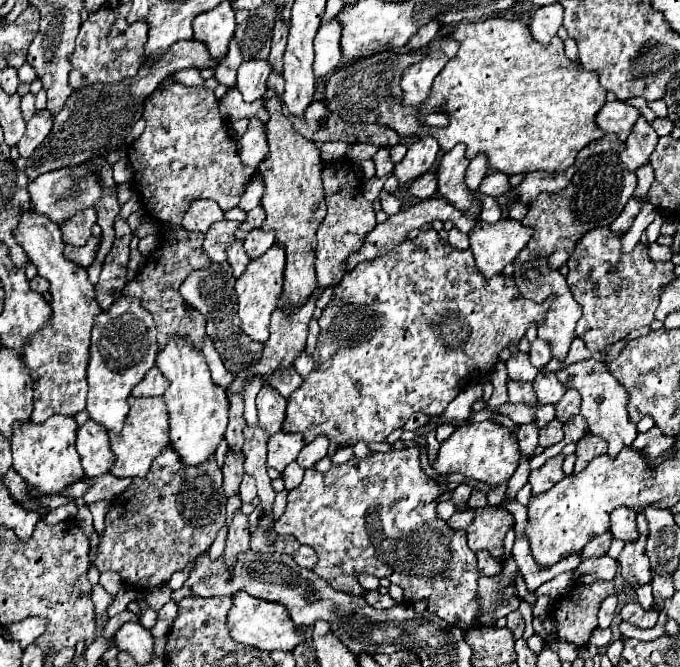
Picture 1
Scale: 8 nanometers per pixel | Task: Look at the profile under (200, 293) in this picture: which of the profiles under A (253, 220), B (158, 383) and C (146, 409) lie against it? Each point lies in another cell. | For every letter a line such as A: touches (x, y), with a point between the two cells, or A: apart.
A: apart
B: apart
C: apart

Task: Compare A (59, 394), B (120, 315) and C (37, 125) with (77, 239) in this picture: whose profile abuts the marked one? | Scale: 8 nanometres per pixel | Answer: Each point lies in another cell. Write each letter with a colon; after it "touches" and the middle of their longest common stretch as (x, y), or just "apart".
A: touches (61, 235)
B: apart
C: apart

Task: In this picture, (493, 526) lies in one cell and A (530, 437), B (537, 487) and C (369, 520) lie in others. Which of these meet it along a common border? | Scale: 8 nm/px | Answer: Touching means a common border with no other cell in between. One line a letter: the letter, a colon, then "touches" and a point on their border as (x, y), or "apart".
A: apart
B: apart
C: touches (468, 544)

